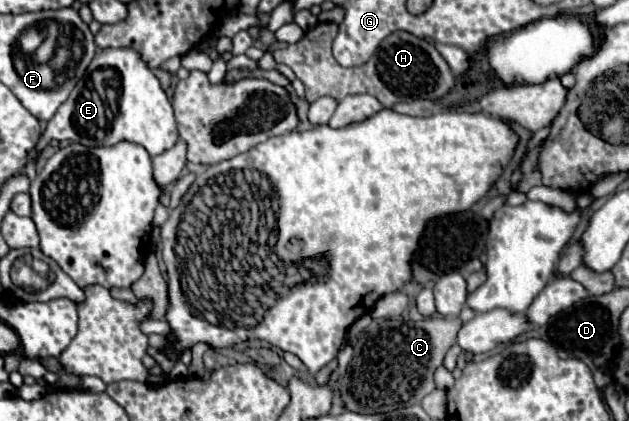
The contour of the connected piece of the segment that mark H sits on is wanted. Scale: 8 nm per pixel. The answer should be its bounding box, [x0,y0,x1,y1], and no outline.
[273,22,455,108]

